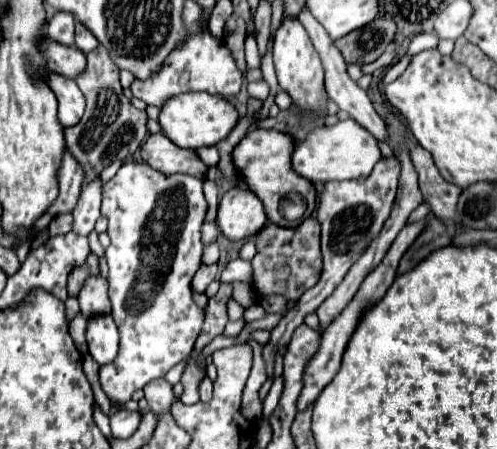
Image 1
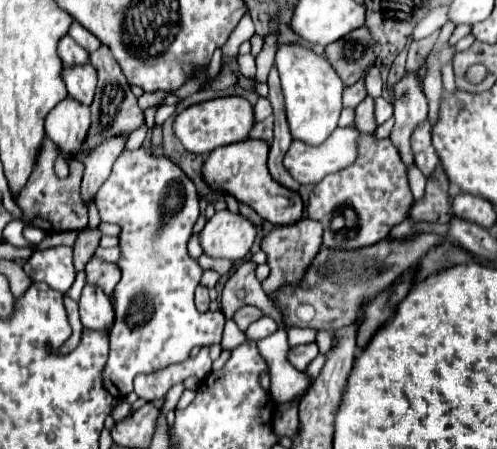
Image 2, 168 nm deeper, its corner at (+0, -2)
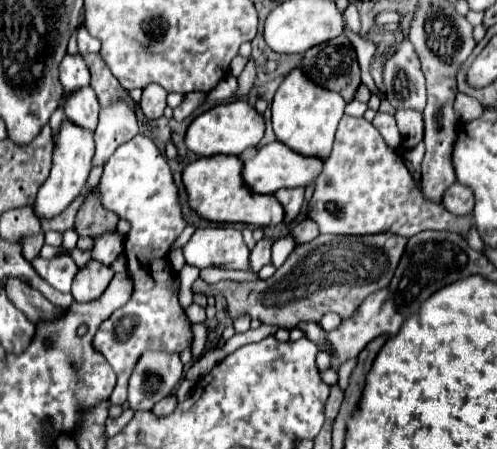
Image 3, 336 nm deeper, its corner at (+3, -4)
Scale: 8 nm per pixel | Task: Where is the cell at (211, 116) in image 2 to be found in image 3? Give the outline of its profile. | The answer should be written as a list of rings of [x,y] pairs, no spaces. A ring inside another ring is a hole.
[[[237,99],[231,103],[221,103],[215,105],[213,109],[205,111],[199,115],[187,129],[185,143],[187,147],[201,155],[201,157],[211,157],[211,155],[241,155],[249,147],[257,147],[257,143],[265,135],[265,119],[261,113],[255,111],[253,105],[249,105],[245,99]]]

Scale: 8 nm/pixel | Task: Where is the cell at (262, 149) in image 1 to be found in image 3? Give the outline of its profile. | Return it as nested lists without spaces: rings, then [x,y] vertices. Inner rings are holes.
[[[235,155],[199,157],[183,169],[183,185],[187,189],[189,207],[213,223],[245,223],[245,225],[279,225],[283,221],[283,207],[275,195],[257,195],[241,183],[241,159]]]

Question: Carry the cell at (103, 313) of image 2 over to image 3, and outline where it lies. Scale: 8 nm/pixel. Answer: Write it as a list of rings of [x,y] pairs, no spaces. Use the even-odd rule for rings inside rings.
[[[91,259],[85,267],[79,267],[79,271],[73,279],[71,295],[77,303],[93,301],[107,289],[111,279],[113,279],[113,269]]]

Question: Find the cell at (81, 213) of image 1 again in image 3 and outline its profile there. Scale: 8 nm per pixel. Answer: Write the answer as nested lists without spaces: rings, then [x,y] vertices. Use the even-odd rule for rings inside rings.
[[[123,99],[103,107],[99,111],[99,125],[95,131],[95,159],[93,165],[101,165],[109,159],[109,155],[125,141],[133,139],[139,133],[135,109]]]

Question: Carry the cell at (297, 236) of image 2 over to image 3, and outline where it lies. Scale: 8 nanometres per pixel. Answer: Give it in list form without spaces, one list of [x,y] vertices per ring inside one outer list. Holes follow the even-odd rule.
[[[307,217],[299,225],[295,225],[295,229],[291,233],[295,235],[297,243],[307,243],[307,241],[311,241],[311,239],[315,239],[319,235],[319,227],[317,227],[317,223],[313,219]]]

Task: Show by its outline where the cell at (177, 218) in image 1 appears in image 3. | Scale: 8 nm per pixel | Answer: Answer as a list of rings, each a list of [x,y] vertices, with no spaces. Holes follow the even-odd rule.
[[[135,135],[131,141],[115,149],[105,165],[99,189],[103,205],[131,223],[131,231],[125,237],[125,257],[133,279],[133,295],[127,305],[101,323],[93,337],[95,351],[99,351],[117,373],[117,385],[109,401],[111,405],[125,405],[127,381],[143,351],[167,349],[181,353],[193,339],[191,323],[177,301],[177,293],[169,289],[173,273],[167,263],[171,243],[185,229],[185,221],[167,159],[145,135]]]

